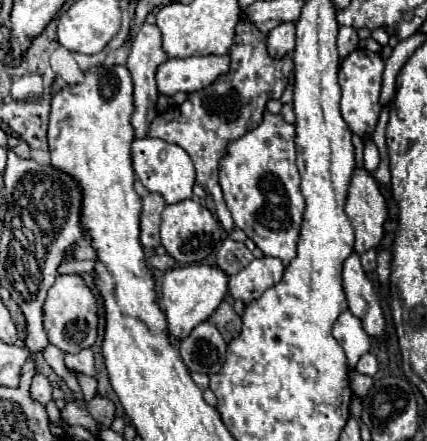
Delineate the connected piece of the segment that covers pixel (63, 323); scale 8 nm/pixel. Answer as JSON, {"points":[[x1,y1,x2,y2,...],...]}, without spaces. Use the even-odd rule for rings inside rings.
{"points":[[61,274,47,294,47,302,43,306,45,312,45,328,49,334,49,342,61,348,63,352,79,352,83,348,91,348,97,338,97,298,85,280,79,274]]}

